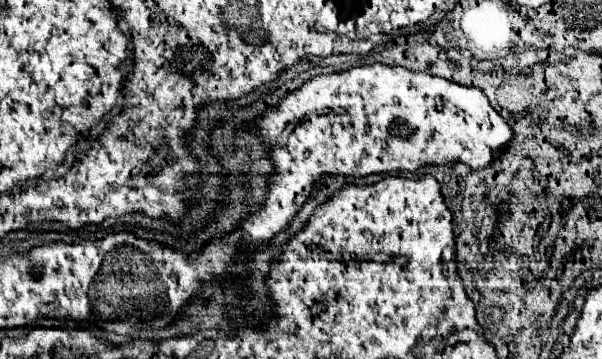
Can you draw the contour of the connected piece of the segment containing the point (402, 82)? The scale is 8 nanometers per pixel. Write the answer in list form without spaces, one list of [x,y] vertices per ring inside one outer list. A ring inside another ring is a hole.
[[[374,63],[374,65],[364,65],[364,67],[352,67],[348,71],[340,71],[340,73],[330,73],[330,75],[318,75],[310,81],[306,81],[304,85],[300,85],[298,89],[290,91],[286,97],[282,97],[278,101],[278,105],[268,107],[262,115],[258,115],[254,119],[254,123],[250,127],[244,129],[244,133],[254,135],[256,139],[260,139],[264,143],[264,149],[270,153],[270,161],[274,171],[266,177],[268,181],[268,193],[266,193],[266,201],[264,201],[264,231],[282,231],[286,229],[286,225],[290,223],[290,219],[296,215],[296,211],[304,205],[304,201],[310,199],[306,187],[312,187],[320,175],[354,175],[354,177],[362,177],[368,173],[388,173],[388,171],[416,171],[418,167],[426,165],[426,163],[450,163],[450,161],[462,161],[466,165],[470,165],[472,169],[480,169],[484,165],[488,165],[492,159],[496,159],[502,149],[506,149],[508,141],[512,139],[512,129],[508,127],[508,123],[492,109],[490,101],[486,99],[486,95],[476,89],[476,87],[464,87],[458,83],[452,83],[448,79],[442,77],[434,77],[428,73],[412,73],[404,67],[390,67],[390,65],[382,65],[382,63]]]

